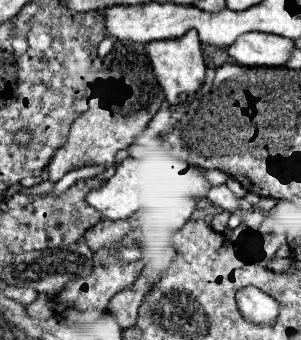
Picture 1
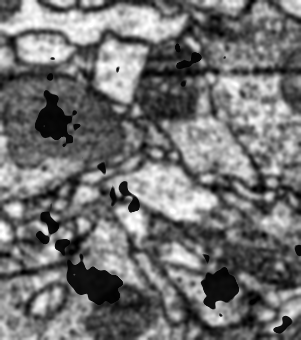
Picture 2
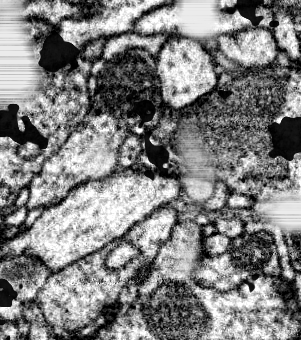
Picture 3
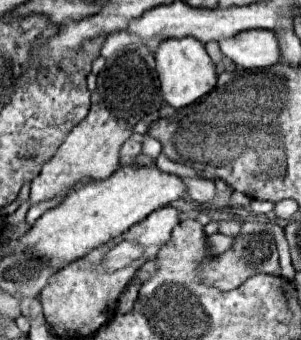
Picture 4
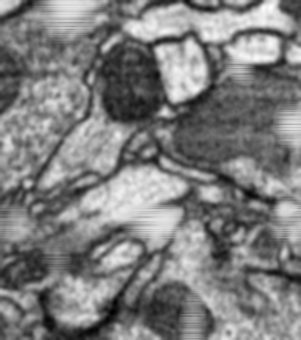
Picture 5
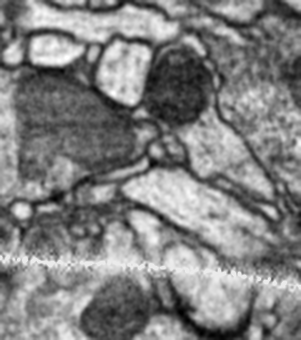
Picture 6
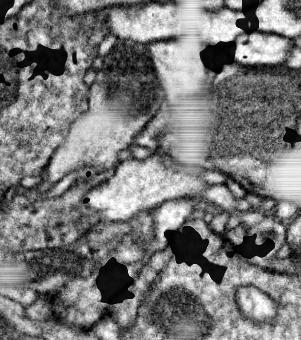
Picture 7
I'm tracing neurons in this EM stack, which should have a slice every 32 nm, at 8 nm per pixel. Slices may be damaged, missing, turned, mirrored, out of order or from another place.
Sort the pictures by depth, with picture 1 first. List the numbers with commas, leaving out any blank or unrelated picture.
1, 7, 2, 5, 6, 4, 3

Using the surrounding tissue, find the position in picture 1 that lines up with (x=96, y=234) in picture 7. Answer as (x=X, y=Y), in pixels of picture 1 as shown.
(x=96, y=234)

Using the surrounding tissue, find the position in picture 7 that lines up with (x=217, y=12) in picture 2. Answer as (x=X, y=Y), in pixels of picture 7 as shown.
(x=83, y=12)

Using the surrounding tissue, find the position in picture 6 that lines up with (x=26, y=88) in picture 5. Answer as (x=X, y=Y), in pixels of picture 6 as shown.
(x=281, y=89)

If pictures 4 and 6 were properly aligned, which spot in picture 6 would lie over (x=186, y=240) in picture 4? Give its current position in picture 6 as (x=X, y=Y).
(x=120, y=243)

